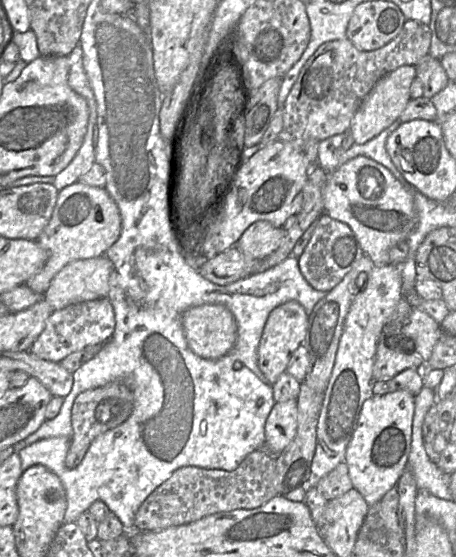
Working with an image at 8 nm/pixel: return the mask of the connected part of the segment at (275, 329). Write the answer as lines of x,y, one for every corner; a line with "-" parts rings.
296,301
283,303
270,312
257,351
258,366
270,385
286,371
291,355
303,343
308,318
302,305

